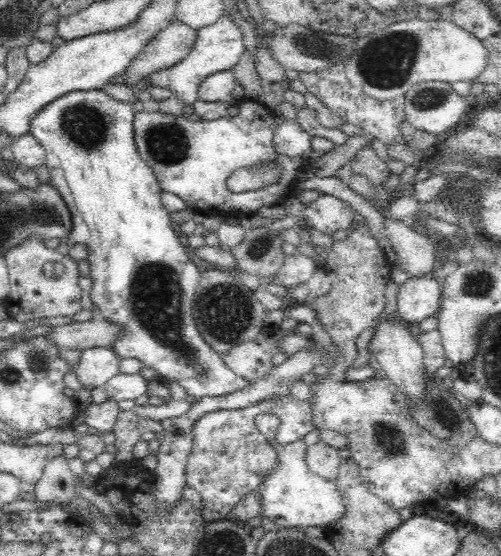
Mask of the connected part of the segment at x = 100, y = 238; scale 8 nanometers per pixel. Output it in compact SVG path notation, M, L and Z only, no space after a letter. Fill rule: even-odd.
M91 88L91 90L71 90L65 92L63 96L55 98L53 102L45 104L39 112L35 112L29 118L29 130L32 135L43 145L45 149L45 166L49 170L50 182L59 191L59 194L64 198L64 201L69 207L69 211L73 214L73 231L69 237L65 239L69 246L81 243L89 247L89 258L87 260L91 263L91 278L93 280L93 290L91 290L90 298L93 304L97 304L99 312L103 320L110 320L120 324L124 331L122 335L116 340L111 348L117 353L117 356L122 359L136 358L139 359L144 367L155 368L157 370L157 377L163 378L166 381L179 382L183 386L187 395L193 396L195 399L202 396L223 396L231 394L239 389L245 388L247 385L252 385L257 380L249 380L242 376L237 376L233 373L222 360L222 356L211 348L203 337L199 334L196 327L194 316L192 313L192 304L196 294L196 289L201 281L201 273L199 268L193 263L190 258L190 249L185 244L185 241L177 238L171 226L172 219L170 213L163 208L161 202L160 184L154 175L153 169L140 157L137 150L134 134L133 134L133 120L135 109L131 103L113 99L109 94L105 93L101 88Z

